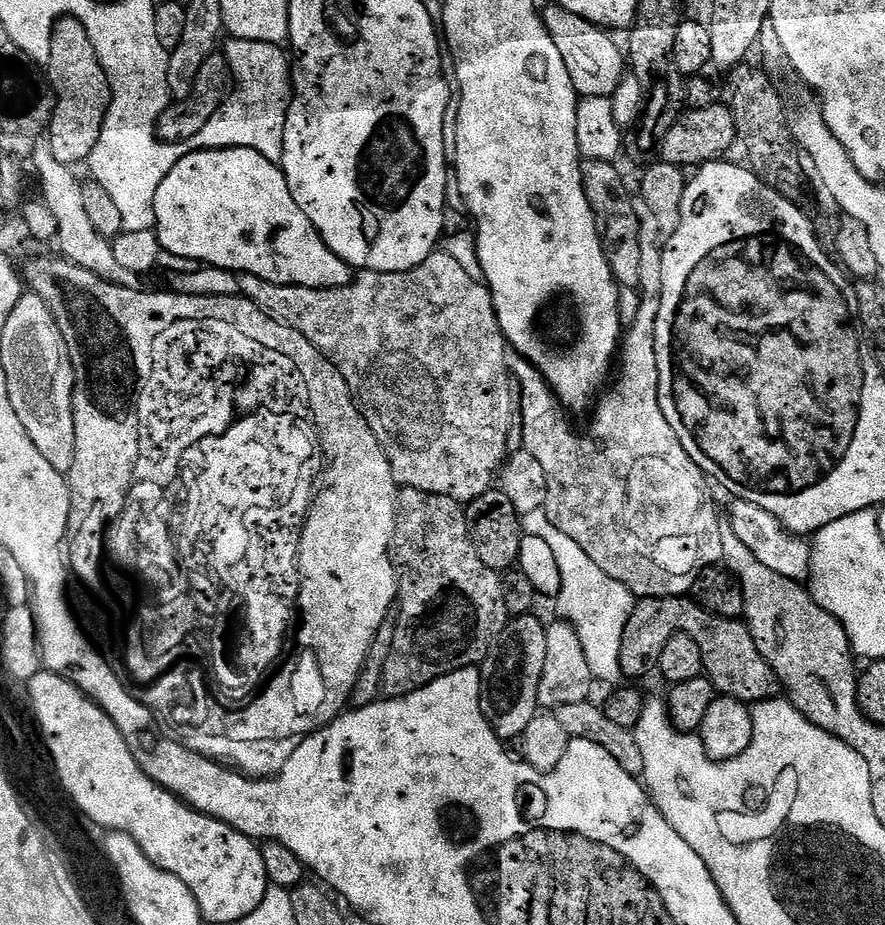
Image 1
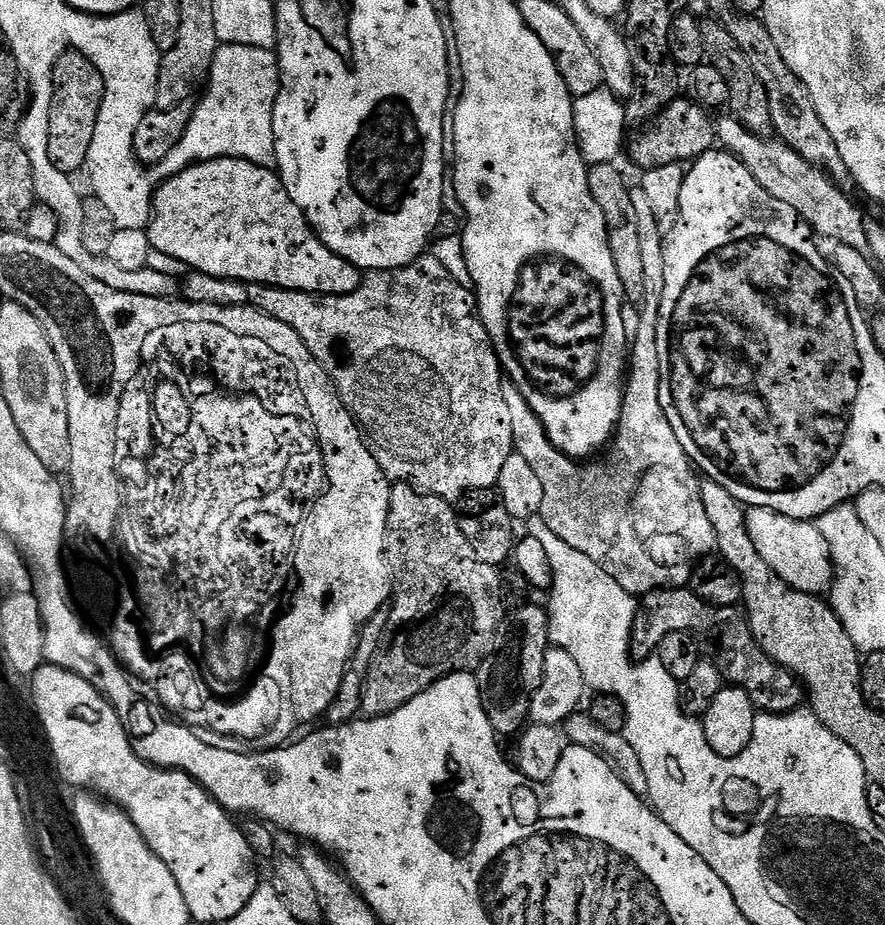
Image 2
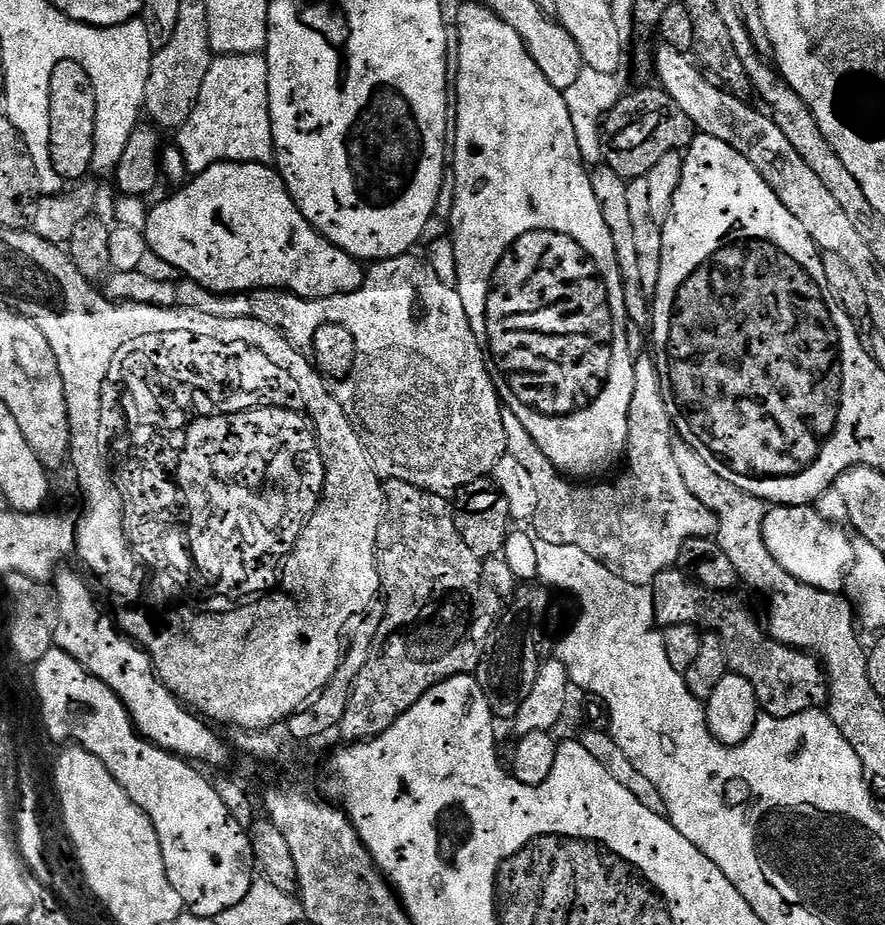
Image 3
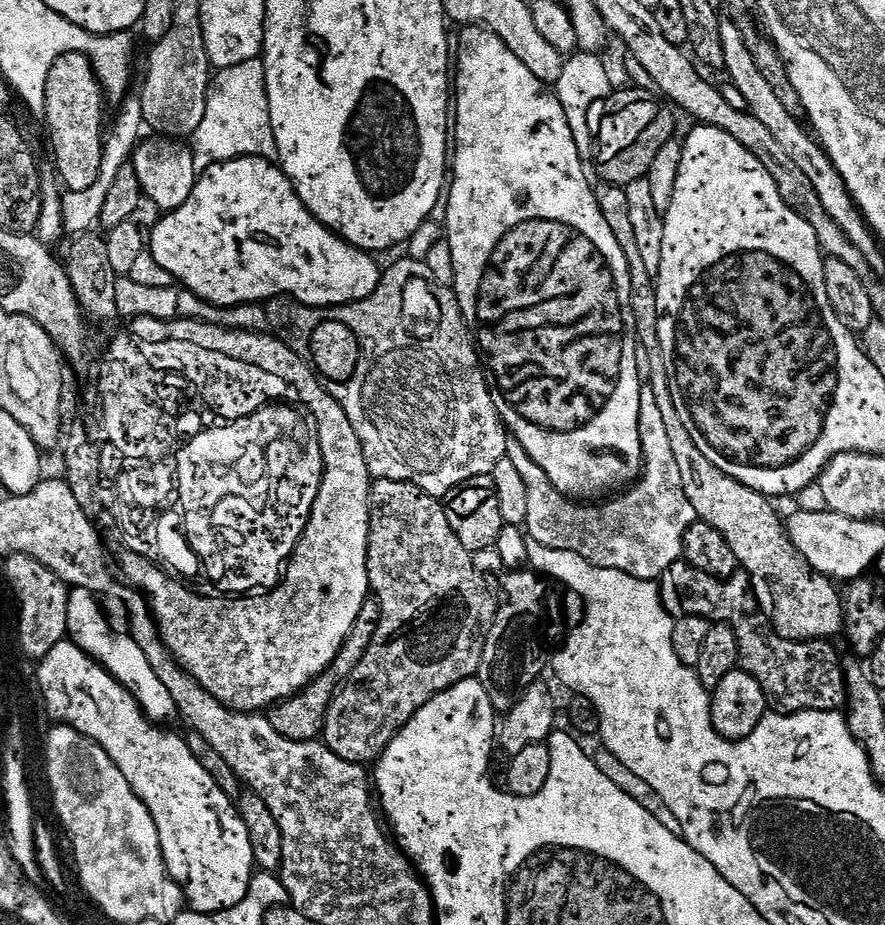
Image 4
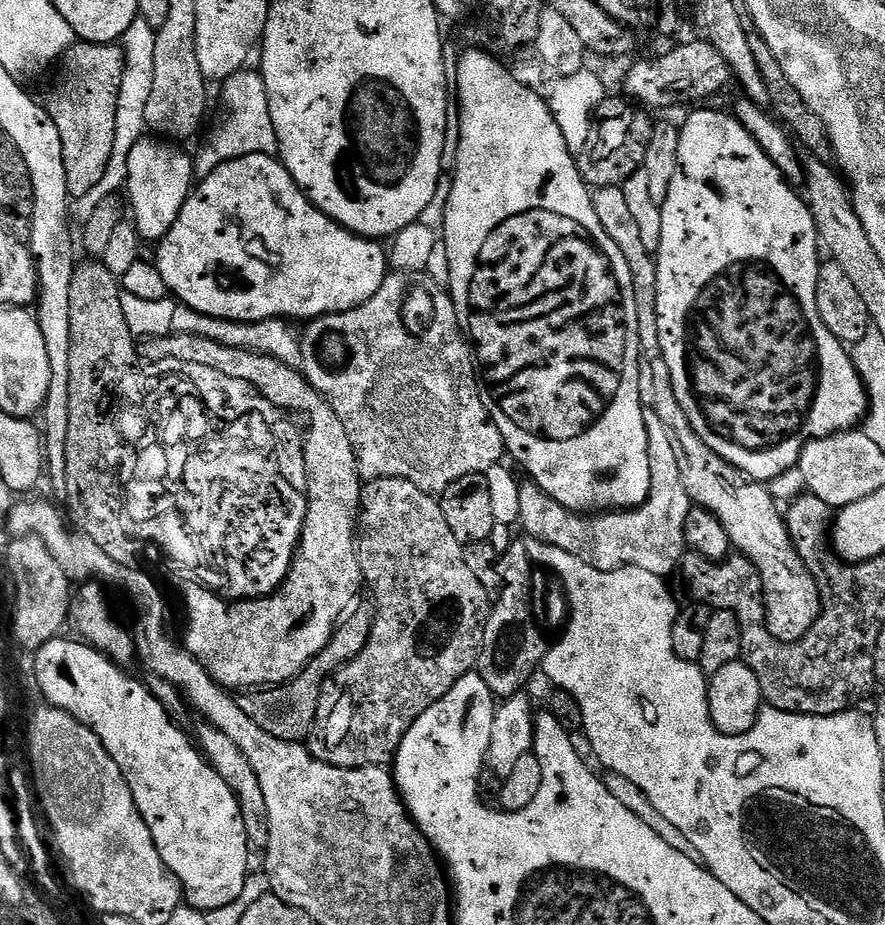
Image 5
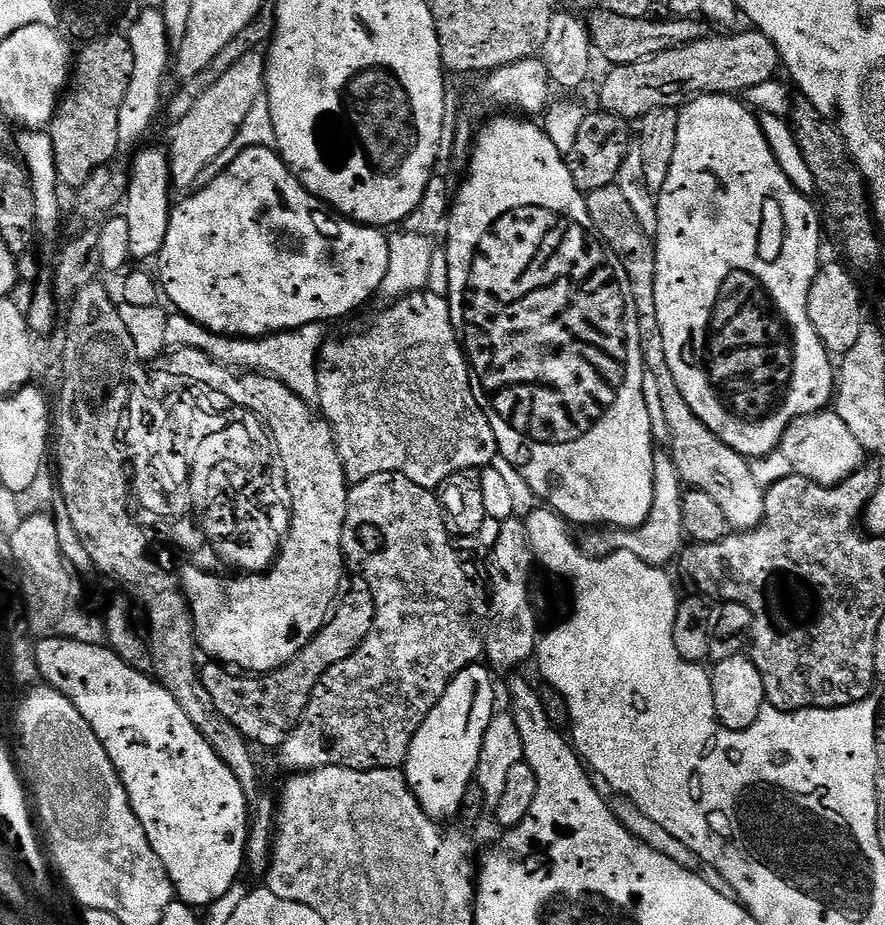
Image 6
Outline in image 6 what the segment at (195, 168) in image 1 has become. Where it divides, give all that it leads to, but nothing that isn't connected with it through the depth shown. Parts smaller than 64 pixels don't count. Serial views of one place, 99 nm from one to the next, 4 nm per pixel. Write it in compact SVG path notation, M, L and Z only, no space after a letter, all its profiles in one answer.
M248 148L206 190L195 190L184 201L177 203L172 209L172 217L166 230L166 242L162 242L162 250L158 257L160 274L158 284L163 295L173 304L175 311L181 316L189 316L194 322L206 326L206 330L217 332L223 336L243 336L245 338L259 338L270 336L273 332L291 332L293 328L301 328L307 324L324 324L328 320L340 320L351 312L356 312L368 299L379 293L384 285L386 270L390 266L390 250L388 236L381 229L372 228L369 224L358 224L355 220L347 220L328 205L310 194L302 182L292 171L284 165L284 159L279 152L271 148Z

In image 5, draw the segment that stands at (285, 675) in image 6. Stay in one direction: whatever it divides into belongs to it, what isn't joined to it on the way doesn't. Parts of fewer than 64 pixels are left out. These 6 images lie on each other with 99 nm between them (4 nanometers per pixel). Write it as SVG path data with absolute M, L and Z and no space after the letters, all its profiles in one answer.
M368 603L358 608L351 614L345 615L344 619L336 625L336 631L332 633L330 642L326 642L320 653L293 680L287 680L285 684L279 686L265 686L256 691L248 690L237 695L235 699L242 714L246 714L246 718L262 726L266 734L274 734L274 738L282 738L282 742L299 744L307 741L310 730L314 726L314 718L318 714L318 698L322 698L325 682L339 668L358 658L358 654L362 654L372 633L376 621L375 607Z

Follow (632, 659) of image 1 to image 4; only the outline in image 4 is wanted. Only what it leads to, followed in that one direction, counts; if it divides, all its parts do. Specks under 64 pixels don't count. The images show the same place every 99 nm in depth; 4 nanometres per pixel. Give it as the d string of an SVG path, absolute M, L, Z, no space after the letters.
M681 558L664 573L662 584L676 595L683 615L697 616L712 624L725 624L734 630L740 651L739 667L762 686L771 711L793 716L799 712L834 712L845 707L848 684L844 681L842 656L836 653L833 643L787 640L778 635L772 629L767 611L756 599L751 579L737 574L730 580L719 580Z

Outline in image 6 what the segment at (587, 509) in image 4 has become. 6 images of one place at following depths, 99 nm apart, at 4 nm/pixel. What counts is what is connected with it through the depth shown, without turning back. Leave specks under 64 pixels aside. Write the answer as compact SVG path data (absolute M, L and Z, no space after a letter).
M657 451L654 455L654 502L646 522L637 528L623 530L588 530L582 536L582 547L590 556L609 556L611 552L629 552L642 562L657 566L668 566L675 561L682 551L686 537L682 526L682 498L685 489L671 455L667 451Z

